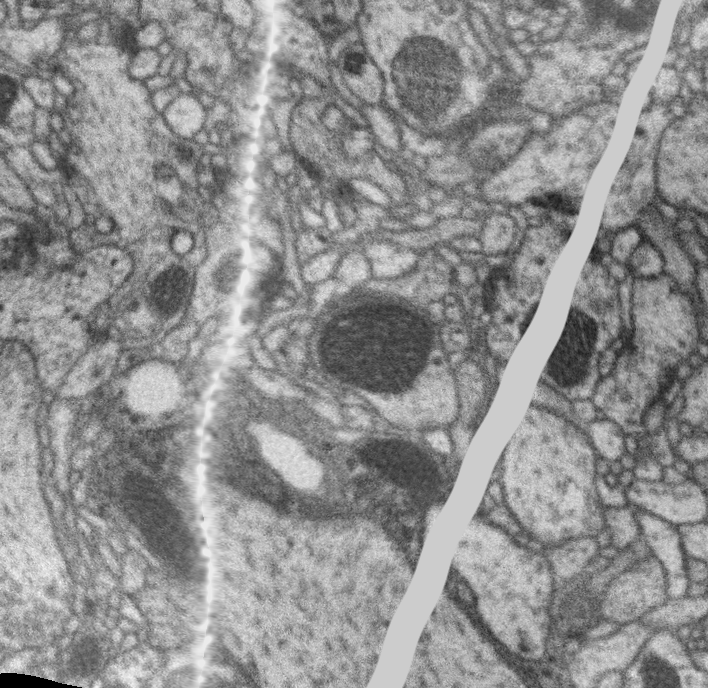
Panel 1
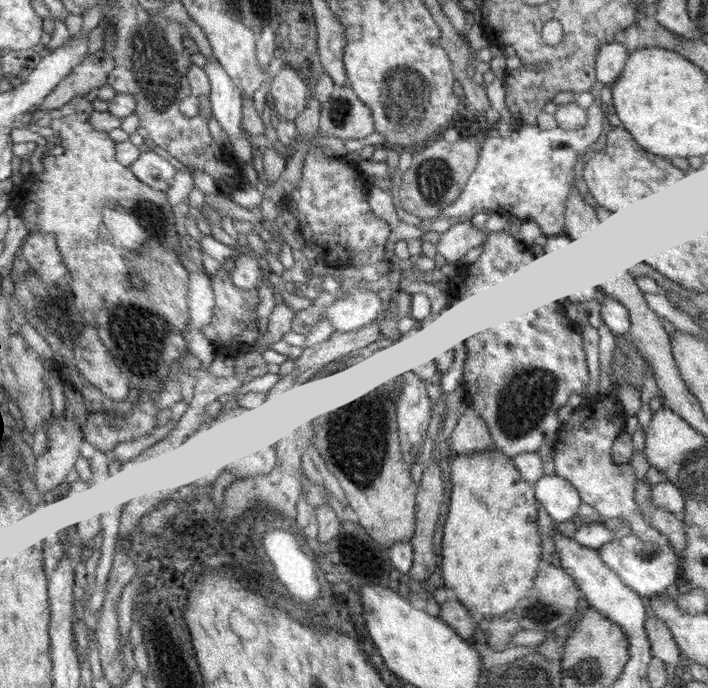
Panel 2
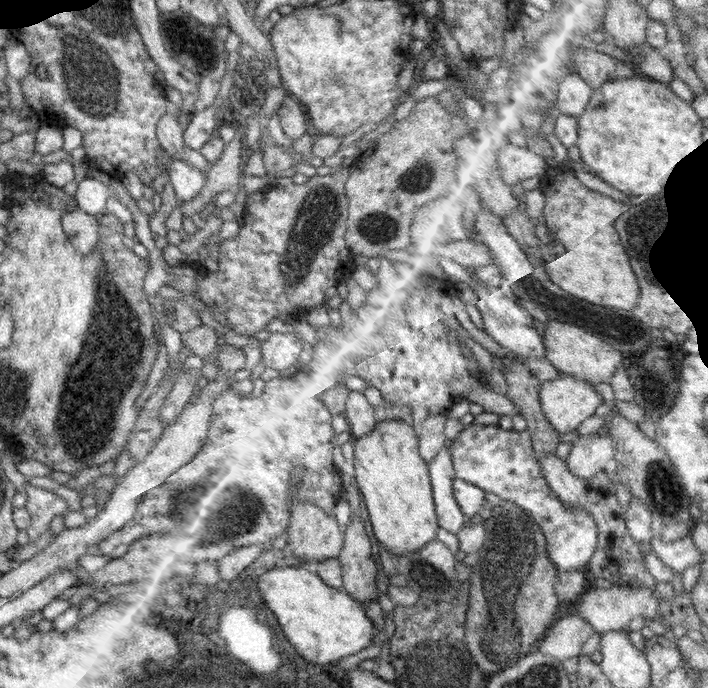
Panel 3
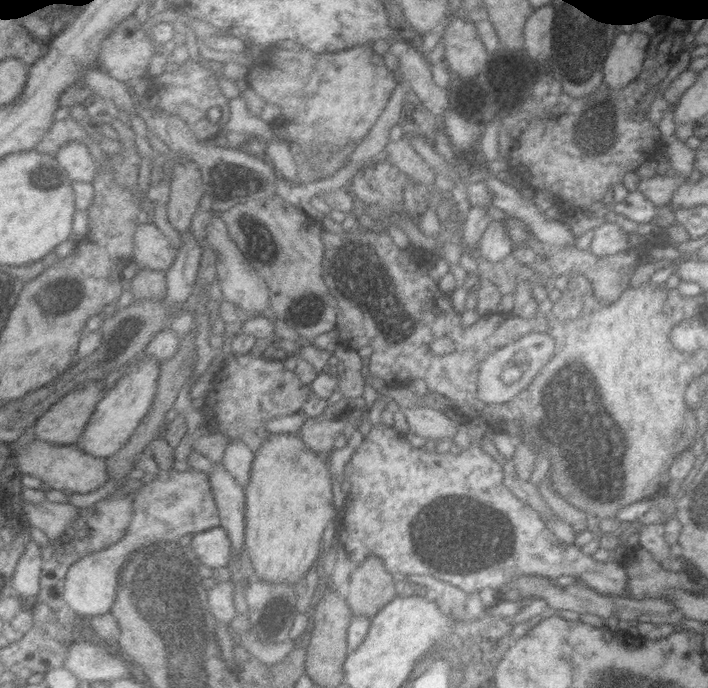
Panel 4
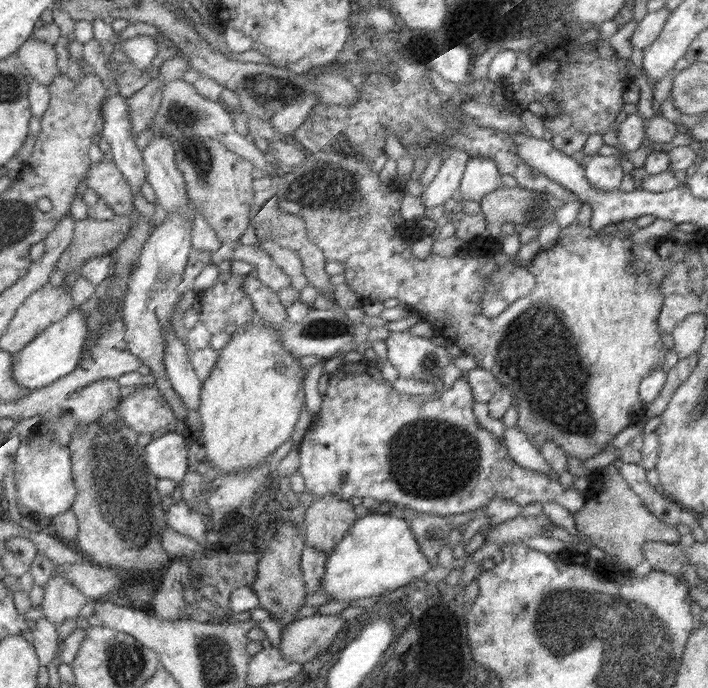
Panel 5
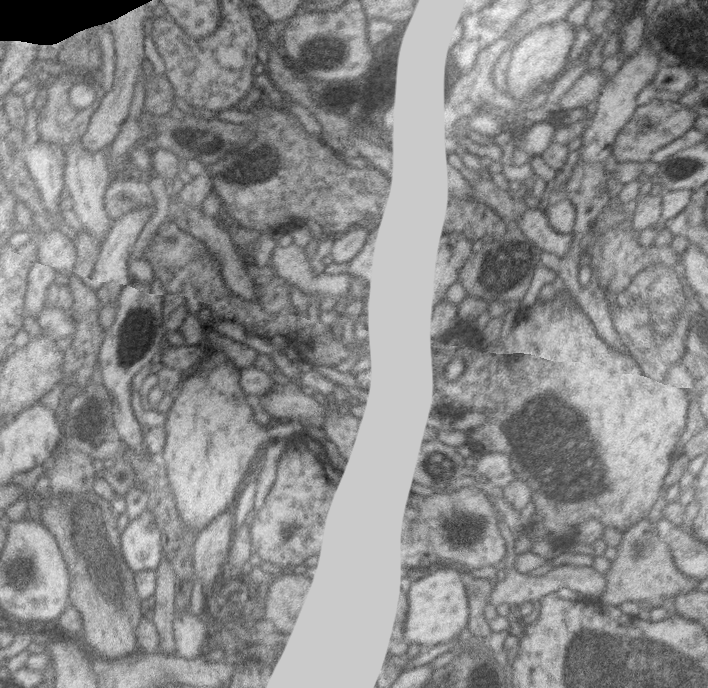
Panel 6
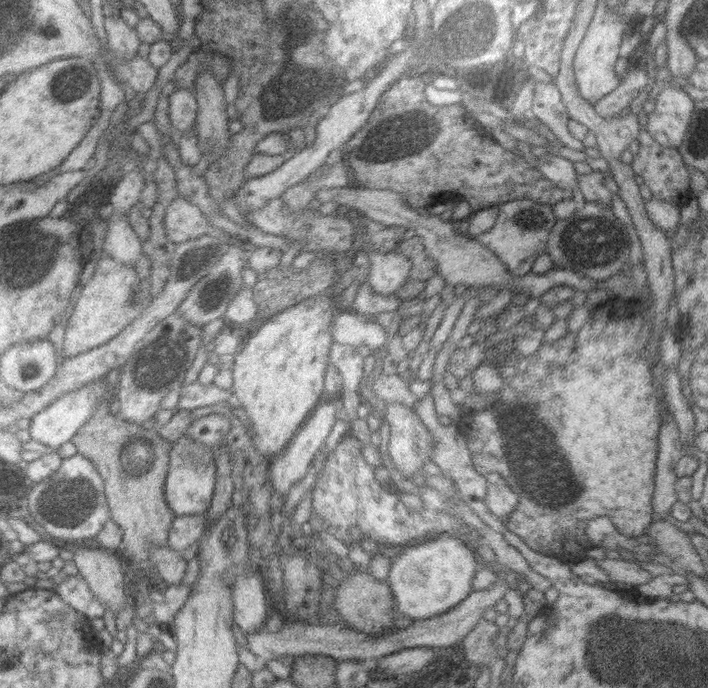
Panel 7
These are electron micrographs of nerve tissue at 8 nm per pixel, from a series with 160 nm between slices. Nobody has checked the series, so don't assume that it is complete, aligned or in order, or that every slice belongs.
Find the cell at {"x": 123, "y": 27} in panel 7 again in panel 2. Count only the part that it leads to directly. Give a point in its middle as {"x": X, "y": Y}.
{"x": 609, "y": 61}

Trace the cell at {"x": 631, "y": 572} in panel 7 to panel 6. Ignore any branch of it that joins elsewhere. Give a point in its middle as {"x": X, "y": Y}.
{"x": 518, "y": 588}

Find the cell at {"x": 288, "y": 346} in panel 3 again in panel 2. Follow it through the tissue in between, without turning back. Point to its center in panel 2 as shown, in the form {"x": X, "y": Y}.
{"x": 357, "y": 311}

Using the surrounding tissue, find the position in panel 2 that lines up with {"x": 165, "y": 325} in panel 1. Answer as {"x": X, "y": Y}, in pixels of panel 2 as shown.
{"x": 137, "y": 376}

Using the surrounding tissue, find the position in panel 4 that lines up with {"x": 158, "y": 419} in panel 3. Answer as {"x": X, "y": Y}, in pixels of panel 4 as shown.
{"x": 539, "y": 465}

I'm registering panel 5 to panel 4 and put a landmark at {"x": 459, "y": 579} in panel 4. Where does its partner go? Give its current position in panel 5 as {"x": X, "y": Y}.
{"x": 430, "y": 505}

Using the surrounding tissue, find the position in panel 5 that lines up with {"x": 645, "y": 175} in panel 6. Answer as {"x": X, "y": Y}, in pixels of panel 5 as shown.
{"x": 694, "y": 145}

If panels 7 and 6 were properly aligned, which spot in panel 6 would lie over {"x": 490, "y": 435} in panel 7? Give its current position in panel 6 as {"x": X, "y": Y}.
{"x": 503, "y": 450}

